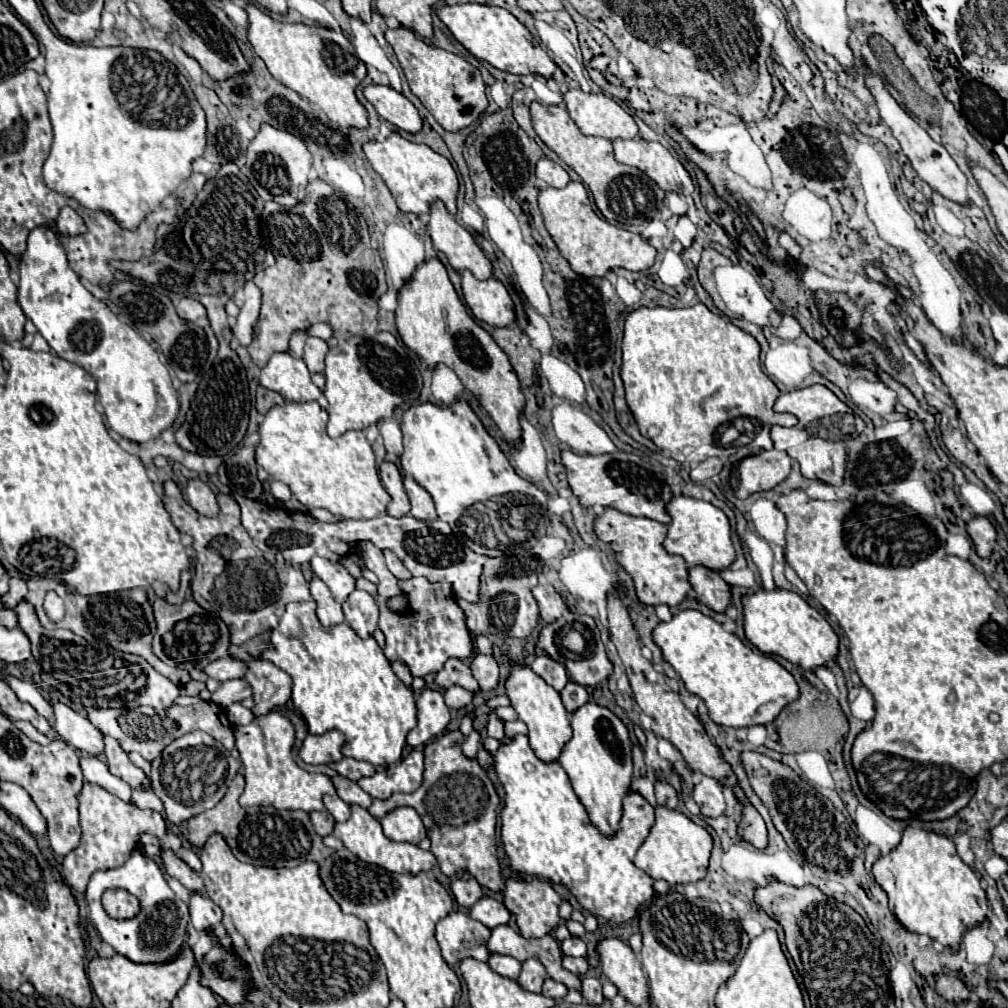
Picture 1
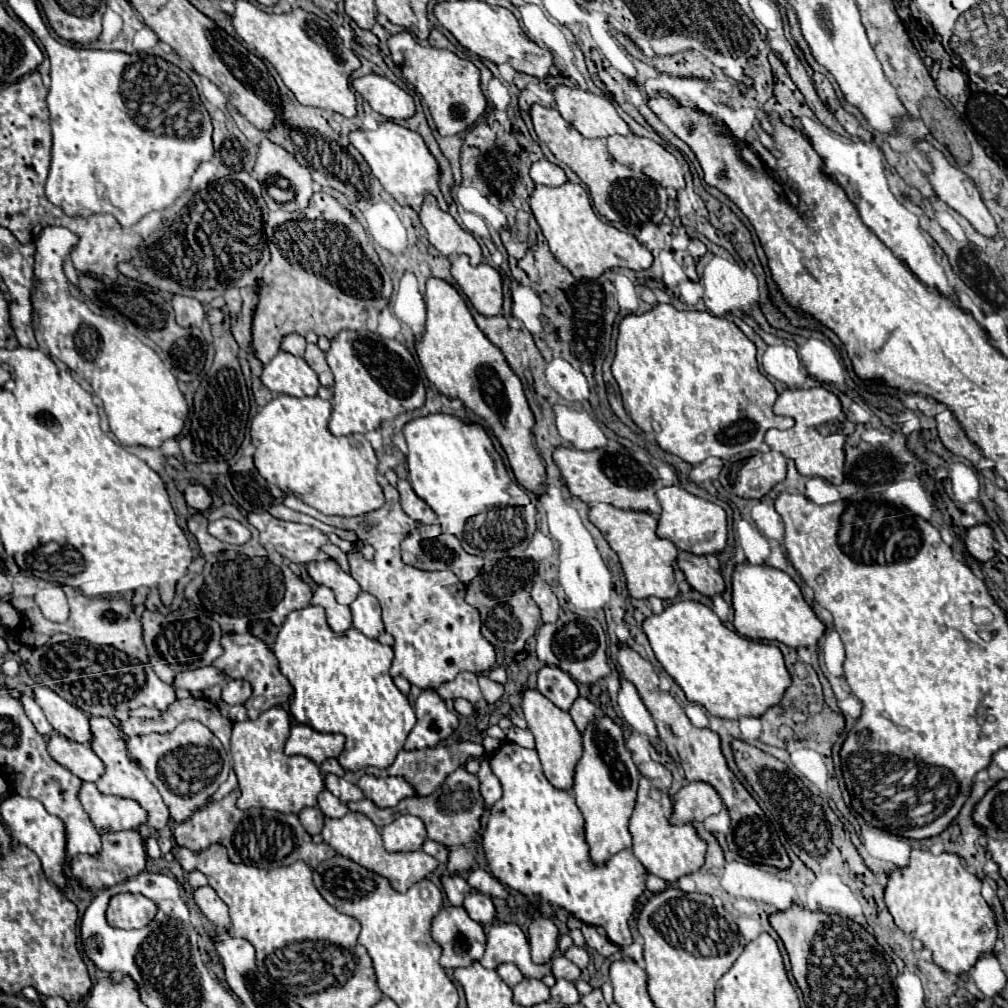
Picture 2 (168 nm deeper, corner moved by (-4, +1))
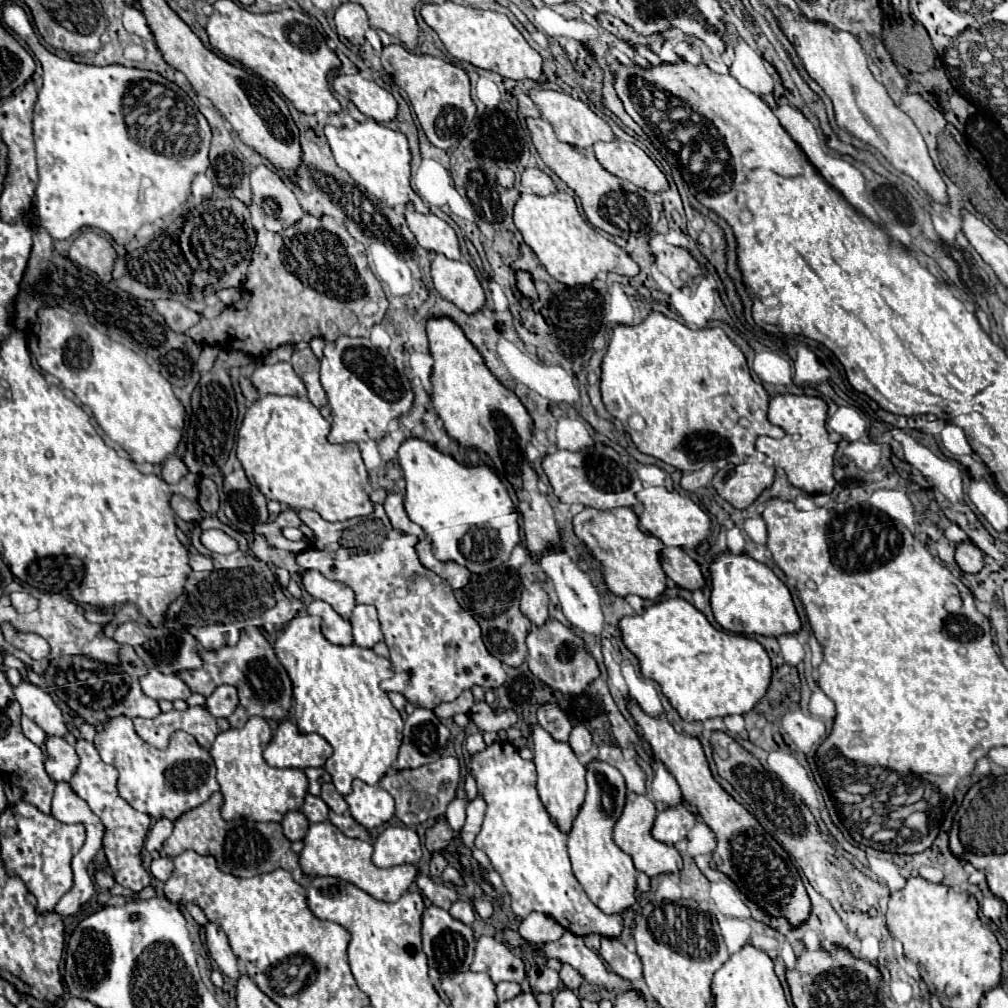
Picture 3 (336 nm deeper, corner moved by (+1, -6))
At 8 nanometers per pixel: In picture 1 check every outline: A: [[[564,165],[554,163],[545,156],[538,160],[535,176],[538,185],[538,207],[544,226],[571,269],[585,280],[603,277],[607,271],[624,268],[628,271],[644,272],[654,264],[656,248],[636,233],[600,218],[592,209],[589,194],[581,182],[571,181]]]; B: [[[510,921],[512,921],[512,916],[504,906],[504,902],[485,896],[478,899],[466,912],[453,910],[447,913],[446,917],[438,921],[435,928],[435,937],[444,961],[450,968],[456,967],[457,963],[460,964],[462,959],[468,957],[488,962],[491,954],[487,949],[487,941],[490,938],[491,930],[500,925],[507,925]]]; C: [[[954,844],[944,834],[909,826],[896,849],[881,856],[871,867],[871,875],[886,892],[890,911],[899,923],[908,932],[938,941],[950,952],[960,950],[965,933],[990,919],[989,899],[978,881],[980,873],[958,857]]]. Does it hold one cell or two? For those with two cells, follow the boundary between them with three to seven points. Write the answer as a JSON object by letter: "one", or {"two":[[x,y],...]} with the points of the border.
{"A":{"two":[[570,182],[560,187],[546,185],[540,187]]},"B":{"two":[[466,913],[479,921],[491,929]]},"C":"one"}

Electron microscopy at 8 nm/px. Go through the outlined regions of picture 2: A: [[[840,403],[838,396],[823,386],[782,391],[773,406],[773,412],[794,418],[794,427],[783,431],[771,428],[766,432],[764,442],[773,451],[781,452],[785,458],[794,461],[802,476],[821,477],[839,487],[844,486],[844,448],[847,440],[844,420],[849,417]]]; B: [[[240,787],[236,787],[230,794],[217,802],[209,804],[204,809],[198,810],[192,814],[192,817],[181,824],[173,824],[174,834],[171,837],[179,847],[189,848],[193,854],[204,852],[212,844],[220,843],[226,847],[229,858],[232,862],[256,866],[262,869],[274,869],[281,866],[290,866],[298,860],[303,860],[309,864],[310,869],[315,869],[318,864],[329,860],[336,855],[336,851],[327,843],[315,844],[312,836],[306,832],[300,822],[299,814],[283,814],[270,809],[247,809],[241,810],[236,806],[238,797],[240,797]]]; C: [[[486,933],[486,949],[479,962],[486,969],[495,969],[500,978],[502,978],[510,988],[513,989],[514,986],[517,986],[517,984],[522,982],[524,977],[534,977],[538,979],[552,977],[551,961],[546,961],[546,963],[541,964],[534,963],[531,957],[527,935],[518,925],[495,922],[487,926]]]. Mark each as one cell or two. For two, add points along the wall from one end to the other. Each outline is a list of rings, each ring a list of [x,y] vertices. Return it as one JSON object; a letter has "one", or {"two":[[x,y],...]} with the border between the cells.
{"A":"one","B":"one","C":{"two":[[495,969],[501,962],[511,962],[524,976]]}}

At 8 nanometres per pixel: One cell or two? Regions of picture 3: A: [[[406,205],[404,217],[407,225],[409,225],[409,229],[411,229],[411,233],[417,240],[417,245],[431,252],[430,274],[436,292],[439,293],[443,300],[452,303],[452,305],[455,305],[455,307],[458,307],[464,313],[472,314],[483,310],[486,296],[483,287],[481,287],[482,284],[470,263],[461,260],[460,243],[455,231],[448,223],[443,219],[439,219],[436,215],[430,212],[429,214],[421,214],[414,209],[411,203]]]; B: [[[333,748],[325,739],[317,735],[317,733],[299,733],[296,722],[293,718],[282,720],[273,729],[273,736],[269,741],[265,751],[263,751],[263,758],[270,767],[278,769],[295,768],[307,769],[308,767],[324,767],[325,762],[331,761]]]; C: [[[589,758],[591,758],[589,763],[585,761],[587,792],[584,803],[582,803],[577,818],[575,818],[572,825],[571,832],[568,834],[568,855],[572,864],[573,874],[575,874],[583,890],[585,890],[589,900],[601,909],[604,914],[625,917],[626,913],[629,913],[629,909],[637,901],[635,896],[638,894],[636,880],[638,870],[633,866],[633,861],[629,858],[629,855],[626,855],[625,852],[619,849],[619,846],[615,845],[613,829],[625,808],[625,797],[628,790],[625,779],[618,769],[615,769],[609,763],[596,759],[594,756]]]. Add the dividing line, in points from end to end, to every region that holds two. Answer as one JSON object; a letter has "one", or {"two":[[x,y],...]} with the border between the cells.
{"A":{"two":[[431,253],[441,253],[448,258],[460,260]]},"B":"one","C":"one"}

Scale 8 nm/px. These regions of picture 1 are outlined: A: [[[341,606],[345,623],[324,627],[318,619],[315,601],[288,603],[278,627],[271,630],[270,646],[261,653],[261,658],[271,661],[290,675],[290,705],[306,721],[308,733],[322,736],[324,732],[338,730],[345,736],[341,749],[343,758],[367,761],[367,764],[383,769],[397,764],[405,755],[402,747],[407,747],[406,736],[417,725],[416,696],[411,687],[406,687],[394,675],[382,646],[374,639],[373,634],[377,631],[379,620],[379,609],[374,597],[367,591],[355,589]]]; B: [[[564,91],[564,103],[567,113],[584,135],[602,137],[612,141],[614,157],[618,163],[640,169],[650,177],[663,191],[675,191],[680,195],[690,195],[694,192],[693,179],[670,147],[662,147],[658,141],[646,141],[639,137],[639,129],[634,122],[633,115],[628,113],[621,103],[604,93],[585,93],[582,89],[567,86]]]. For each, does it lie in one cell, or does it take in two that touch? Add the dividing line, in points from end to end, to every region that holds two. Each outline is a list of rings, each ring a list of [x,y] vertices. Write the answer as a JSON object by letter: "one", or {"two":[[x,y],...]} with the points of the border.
{"A":{"two":[[345,623],[364,639],[372,636]]},"B":{"two":[[638,136],[632,138],[617,137],[611,140]]}}

